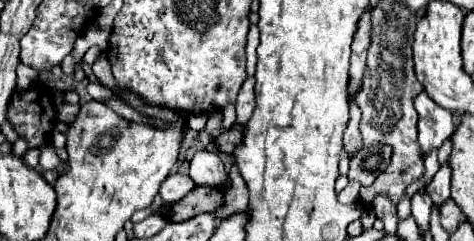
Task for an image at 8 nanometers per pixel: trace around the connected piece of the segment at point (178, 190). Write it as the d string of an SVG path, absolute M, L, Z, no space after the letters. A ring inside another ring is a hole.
M172 173L162 181L160 187L160 197L164 203L174 203L178 199L182 199L184 195L188 195L194 189L194 181L188 179L188 175L180 175L180 173Z

